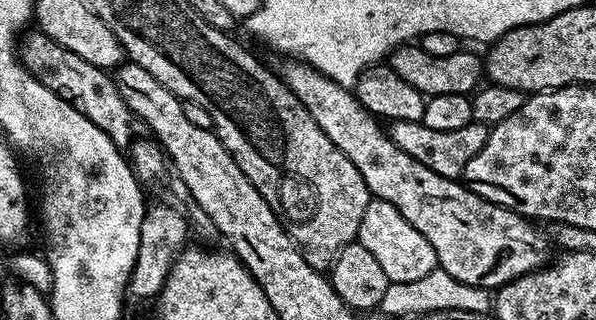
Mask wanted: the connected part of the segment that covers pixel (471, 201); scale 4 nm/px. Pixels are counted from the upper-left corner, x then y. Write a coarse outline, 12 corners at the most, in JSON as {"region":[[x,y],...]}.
{"region":[[306,62],[279,77],[371,195],[494,292],[552,261],[534,221],[393,144]]}

